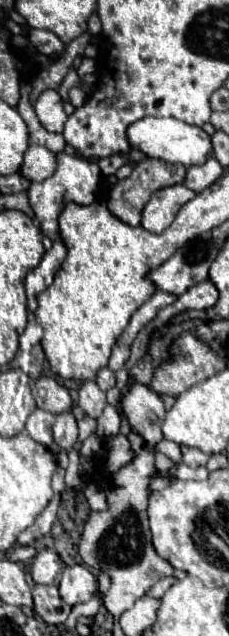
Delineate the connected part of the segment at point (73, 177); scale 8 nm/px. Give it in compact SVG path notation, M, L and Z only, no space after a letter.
M56 153L56 161L58 167L54 171L52 177L48 177L46 181L40 183L32 183L28 189L28 197L30 197L30 205L36 213L36 219L40 221L40 229L44 231L44 235L48 235L52 241L58 239L58 215L64 209L66 203L74 201L80 205L90 205L96 201L96 191L100 187L102 181L102 173L98 169L96 163L82 159L82 157L74 157L68 153Z

